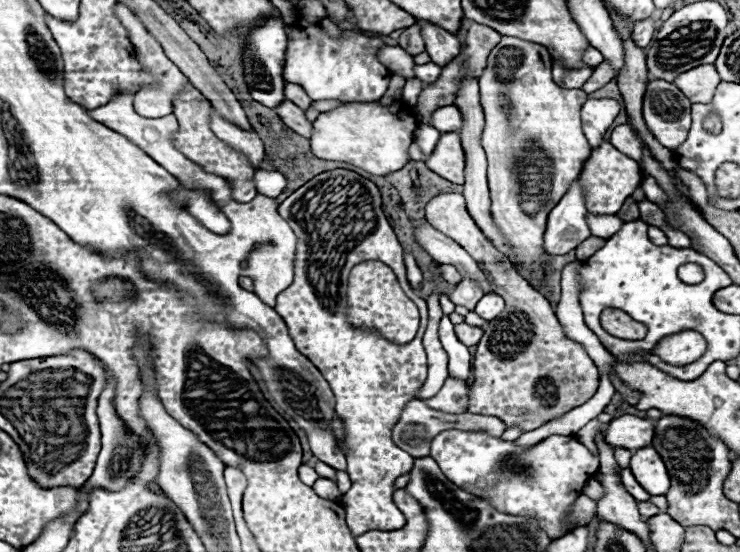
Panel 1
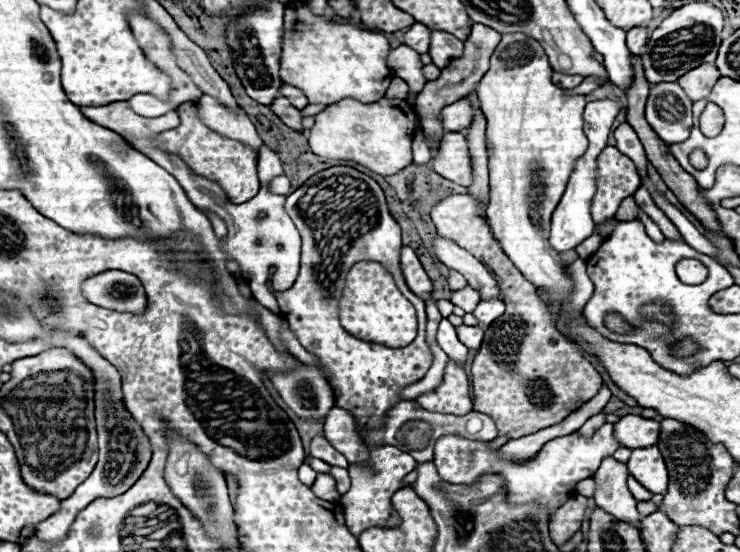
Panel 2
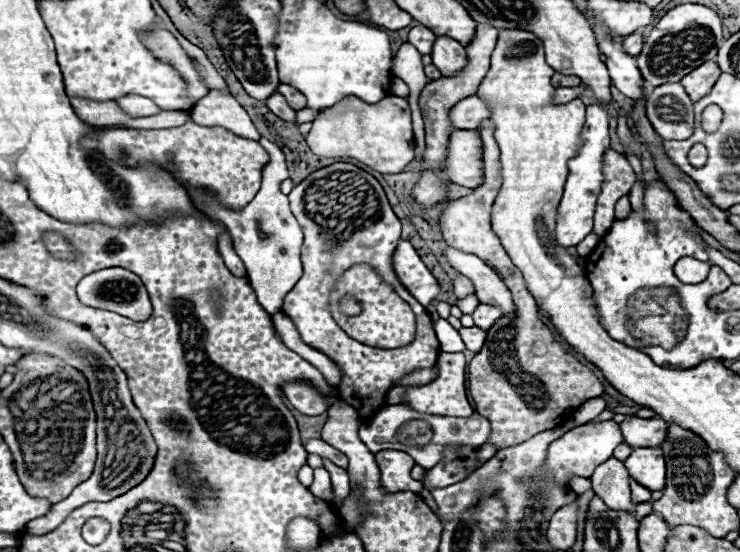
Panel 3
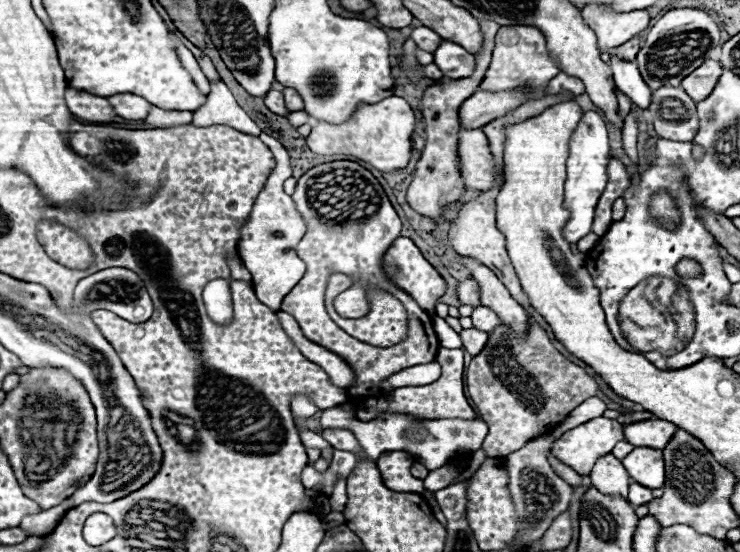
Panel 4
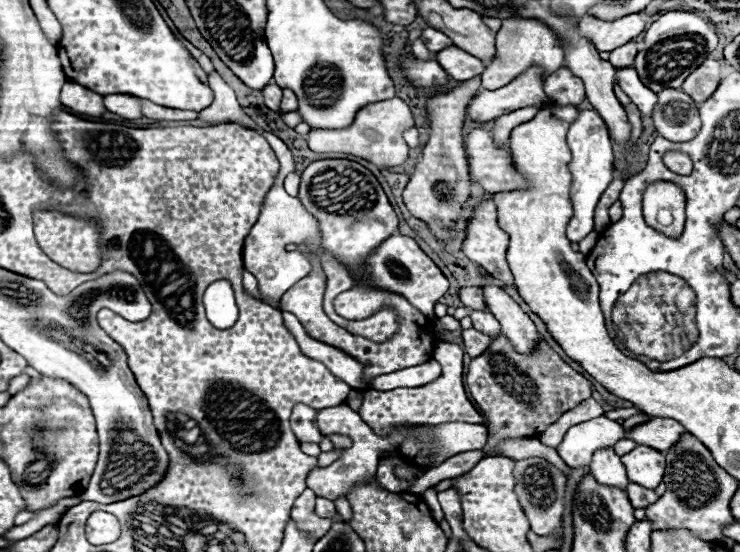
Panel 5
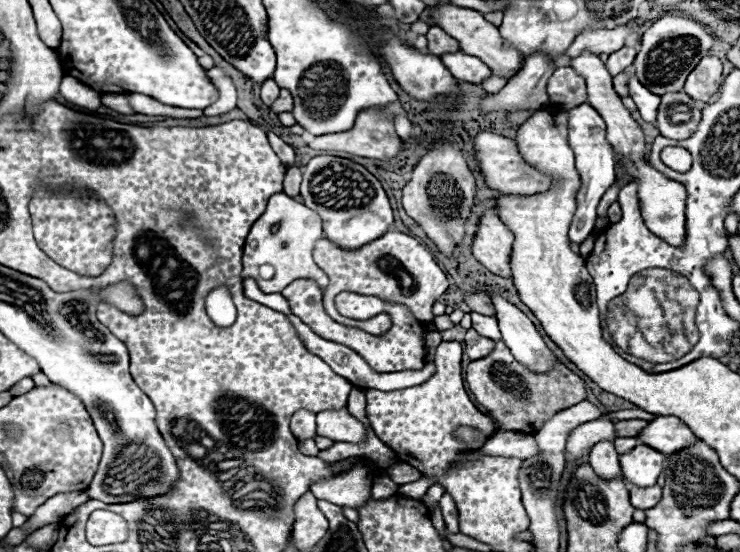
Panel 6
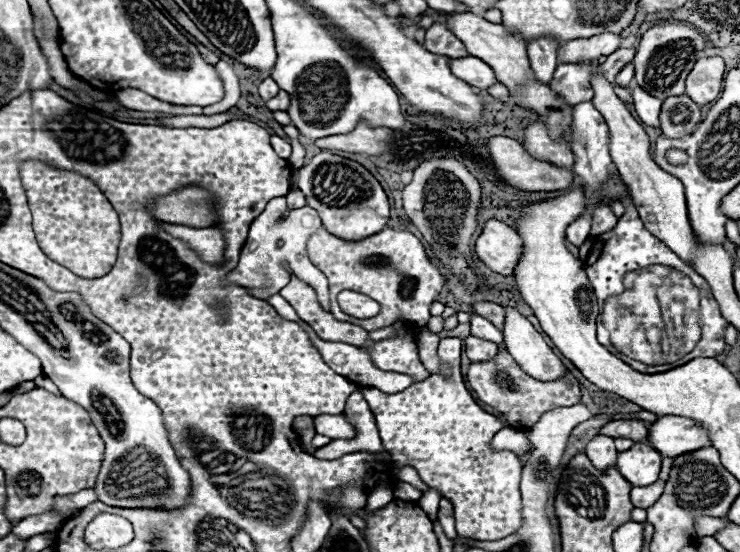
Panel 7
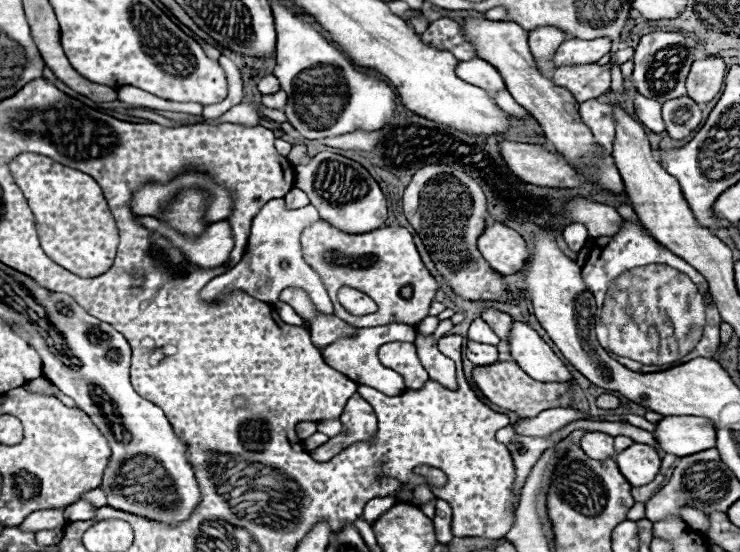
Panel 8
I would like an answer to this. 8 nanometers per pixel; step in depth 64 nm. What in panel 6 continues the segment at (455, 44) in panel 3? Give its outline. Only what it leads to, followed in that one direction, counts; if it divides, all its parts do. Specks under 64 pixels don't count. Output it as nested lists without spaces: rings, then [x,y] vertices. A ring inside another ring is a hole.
[[[462,50],[460,52],[448,52],[448,54],[442,54],[440,56],[444,66],[452,72],[452,76],[456,76],[456,80],[460,82],[470,82],[470,84],[482,84],[488,74],[490,74],[490,68],[478,60],[476,56],[470,56],[470,54],[464,54]]]

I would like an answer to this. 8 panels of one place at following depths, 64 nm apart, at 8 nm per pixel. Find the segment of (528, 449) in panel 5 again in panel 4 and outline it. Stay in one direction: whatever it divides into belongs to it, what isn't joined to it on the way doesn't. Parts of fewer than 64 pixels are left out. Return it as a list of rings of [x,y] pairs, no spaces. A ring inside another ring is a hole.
[[[548,452],[548,460],[550,460],[550,464],[552,464],[552,468],[570,484],[570,486],[582,486],[582,478],[572,470],[572,468],[568,468],[568,466],[562,466],[562,462],[558,462],[550,452]]]

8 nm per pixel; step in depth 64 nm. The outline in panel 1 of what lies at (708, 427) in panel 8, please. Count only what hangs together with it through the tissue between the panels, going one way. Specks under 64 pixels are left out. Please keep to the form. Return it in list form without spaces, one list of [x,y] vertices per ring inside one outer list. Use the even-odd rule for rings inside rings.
[[[632,414],[614,418],[606,428],[606,442],[616,448],[638,450],[650,446],[652,436],[654,436],[654,422]]]

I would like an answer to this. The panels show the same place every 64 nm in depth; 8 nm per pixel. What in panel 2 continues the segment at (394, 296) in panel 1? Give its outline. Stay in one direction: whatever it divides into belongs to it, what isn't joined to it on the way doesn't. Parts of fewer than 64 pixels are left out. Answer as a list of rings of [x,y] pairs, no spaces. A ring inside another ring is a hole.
[[[378,262],[354,264],[348,272],[340,298],[340,320],[350,334],[392,348],[408,346],[416,338],[416,310],[396,288],[392,274]]]

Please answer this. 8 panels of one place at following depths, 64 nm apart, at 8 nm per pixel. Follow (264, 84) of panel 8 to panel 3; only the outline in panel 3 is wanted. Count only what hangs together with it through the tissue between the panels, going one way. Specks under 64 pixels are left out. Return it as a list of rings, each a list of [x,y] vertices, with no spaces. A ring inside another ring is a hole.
[[[278,92],[272,94],[272,96],[266,100],[266,106],[268,106],[276,116],[280,116],[282,120],[286,120],[286,122],[290,122],[290,124],[296,124],[296,110],[288,108],[284,96],[280,96]]]

